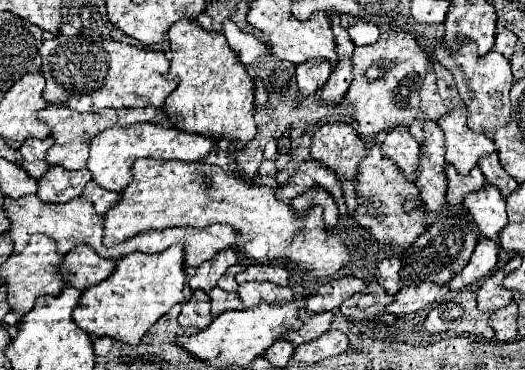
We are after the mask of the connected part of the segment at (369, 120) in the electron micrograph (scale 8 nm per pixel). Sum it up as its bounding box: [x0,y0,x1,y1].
[346,31,428,133]

